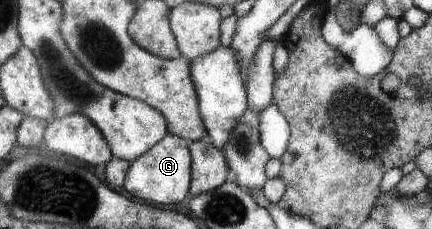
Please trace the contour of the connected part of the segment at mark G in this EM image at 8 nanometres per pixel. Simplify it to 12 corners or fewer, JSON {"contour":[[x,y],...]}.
{"contour":[[168,133],[131,162],[124,189],[173,207],[189,197],[190,141]]}

